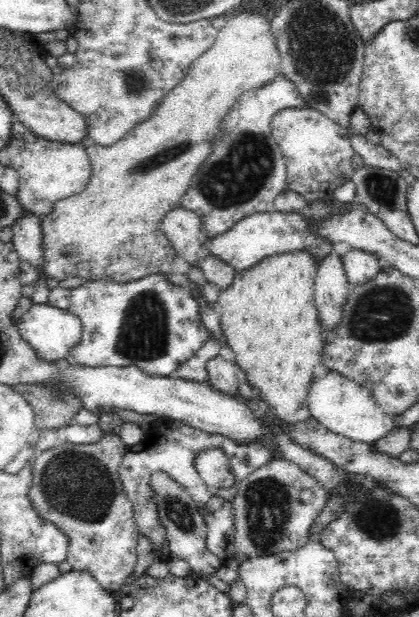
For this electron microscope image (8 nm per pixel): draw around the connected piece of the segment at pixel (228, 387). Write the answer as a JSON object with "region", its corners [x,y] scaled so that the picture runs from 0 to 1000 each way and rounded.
{"region":[[[516,574],[492,590],[499,624],[535,640],[568,647],[568,624],[578,616],[578,603],[561,585],[530,582],[523,574]]]}

